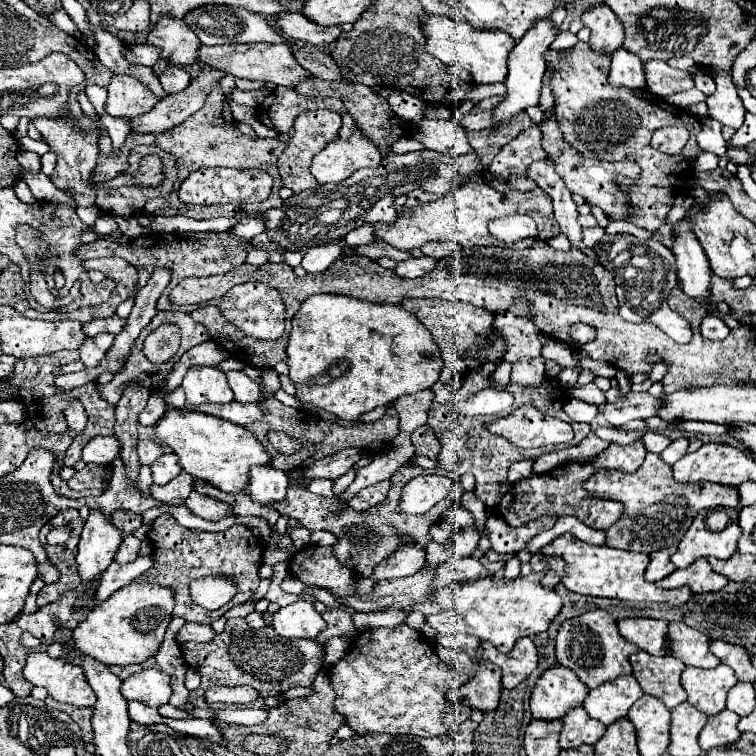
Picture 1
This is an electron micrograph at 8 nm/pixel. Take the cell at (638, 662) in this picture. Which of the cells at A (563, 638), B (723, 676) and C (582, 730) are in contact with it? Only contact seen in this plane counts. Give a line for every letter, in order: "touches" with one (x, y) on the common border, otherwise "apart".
A: touches (630, 662)
B: touches (682, 684)
C: apart

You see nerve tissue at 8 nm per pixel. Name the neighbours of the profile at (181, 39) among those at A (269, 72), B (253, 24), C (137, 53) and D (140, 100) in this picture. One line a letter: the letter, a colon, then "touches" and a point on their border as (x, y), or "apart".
A: touches (197, 52)
B: touches (193, 31)
C: touches (156, 47)
D: apart

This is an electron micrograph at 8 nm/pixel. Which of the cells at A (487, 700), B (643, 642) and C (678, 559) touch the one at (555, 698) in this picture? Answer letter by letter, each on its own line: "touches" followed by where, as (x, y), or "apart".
A: apart
B: apart
C: apart

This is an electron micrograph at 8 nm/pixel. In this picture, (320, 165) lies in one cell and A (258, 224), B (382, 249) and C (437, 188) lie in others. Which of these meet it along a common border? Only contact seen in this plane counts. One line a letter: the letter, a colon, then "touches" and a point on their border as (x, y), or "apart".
A: apart
B: apart
C: touches (353, 173)

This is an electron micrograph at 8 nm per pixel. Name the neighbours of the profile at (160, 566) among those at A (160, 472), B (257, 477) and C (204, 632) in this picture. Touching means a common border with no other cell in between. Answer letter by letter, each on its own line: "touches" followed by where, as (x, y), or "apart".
A: apart
B: apart
C: touches (198, 623)

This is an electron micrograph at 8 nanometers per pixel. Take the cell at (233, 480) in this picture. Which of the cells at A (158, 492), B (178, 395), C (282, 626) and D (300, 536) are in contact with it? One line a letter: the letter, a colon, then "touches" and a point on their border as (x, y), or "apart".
A: touches (188, 473)
B: touches (175, 407)
C: apart
D: apart

